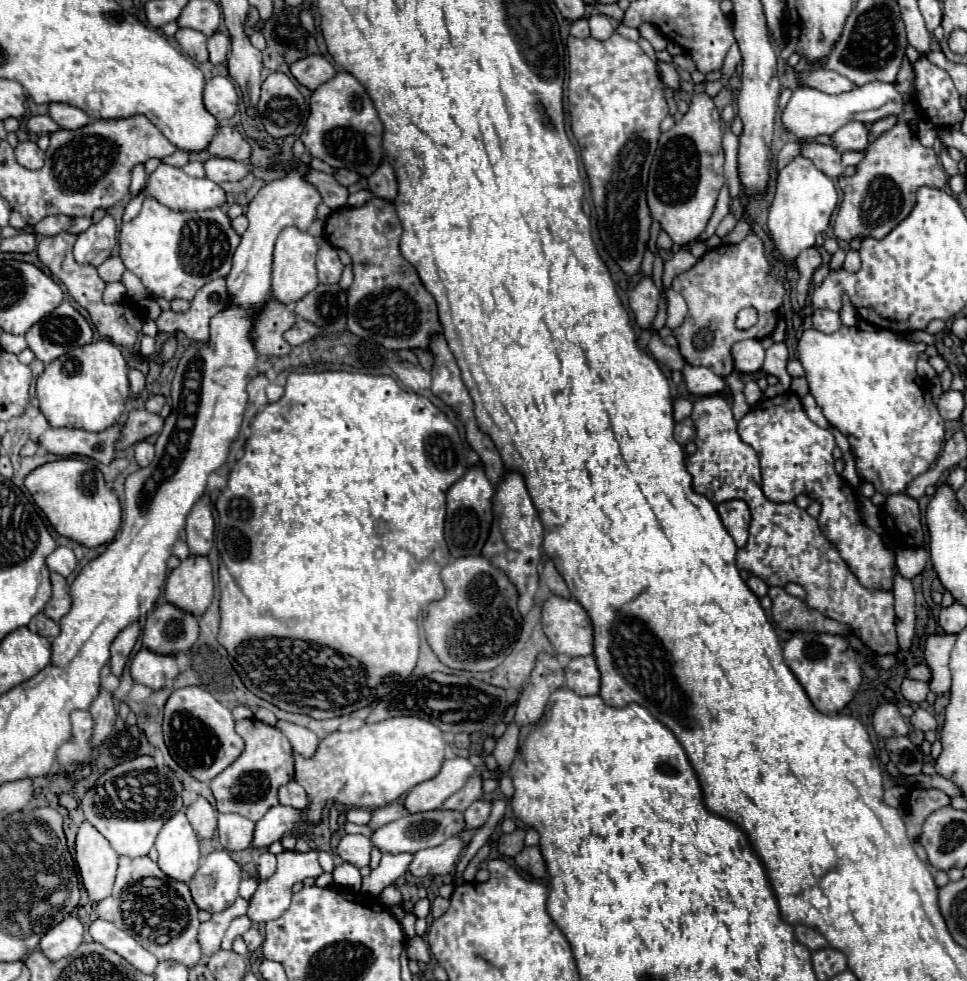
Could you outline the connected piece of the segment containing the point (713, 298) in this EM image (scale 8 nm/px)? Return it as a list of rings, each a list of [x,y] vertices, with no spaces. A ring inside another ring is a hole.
[[[749,234],[739,244],[721,244],[705,252],[699,262],[687,272],[673,278],[673,290],[687,302],[687,316],[673,336],[679,340],[679,350],[687,364],[711,368],[717,376],[725,378],[733,372],[731,346],[739,340],[763,340],[777,328],[777,310],[785,296],[785,286],[777,276],[771,276],[771,262],[763,240]],[[743,308],[755,308],[759,320],[749,330],[739,330],[735,318]]]

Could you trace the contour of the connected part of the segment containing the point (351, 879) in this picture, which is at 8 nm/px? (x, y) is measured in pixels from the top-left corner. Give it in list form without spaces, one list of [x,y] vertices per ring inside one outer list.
[[[343,862],[333,870],[333,880],[339,888],[349,890],[349,892],[359,892],[363,886],[363,876],[359,874],[359,868],[353,864]]]

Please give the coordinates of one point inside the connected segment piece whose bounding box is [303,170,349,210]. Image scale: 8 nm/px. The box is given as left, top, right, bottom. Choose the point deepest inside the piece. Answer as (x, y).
(335, 196)

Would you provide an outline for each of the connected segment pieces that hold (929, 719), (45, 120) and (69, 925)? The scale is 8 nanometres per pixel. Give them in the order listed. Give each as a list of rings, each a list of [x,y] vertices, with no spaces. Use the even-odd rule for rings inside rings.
[[[921,706],[915,708],[915,712],[913,712],[913,716],[911,716],[909,720],[911,720],[911,724],[913,724],[917,730],[923,730],[923,732],[937,728],[935,716],[933,716],[931,712],[927,712],[925,708],[921,708]]]
[[[31,116],[27,122],[27,128],[33,134],[53,134],[53,132],[61,130],[59,124],[55,120],[51,120],[51,116]]]
[[[67,916],[61,924],[51,928],[41,940],[41,950],[49,960],[61,960],[75,952],[75,948],[83,942],[83,924],[77,916]]]

